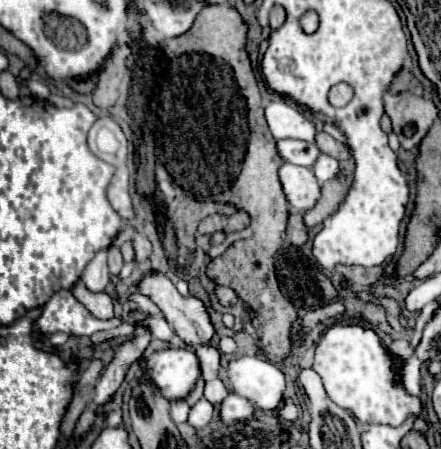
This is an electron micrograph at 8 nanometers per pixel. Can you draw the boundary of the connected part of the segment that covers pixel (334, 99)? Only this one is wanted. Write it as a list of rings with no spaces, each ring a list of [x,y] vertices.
[[[337,83],[329,91],[329,103],[335,107],[343,107],[343,89],[351,89],[347,83]]]

